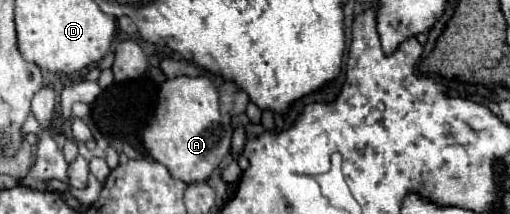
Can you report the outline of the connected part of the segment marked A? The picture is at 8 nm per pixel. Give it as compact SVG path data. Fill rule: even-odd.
M175 77L167 79L159 89L159 105L151 123L143 129L143 143L149 155L163 163L171 175L181 177L185 183L203 183L231 149L231 135L231 117L219 113L219 95L213 83L207 77Z

